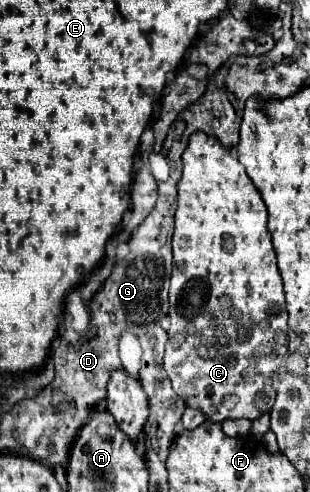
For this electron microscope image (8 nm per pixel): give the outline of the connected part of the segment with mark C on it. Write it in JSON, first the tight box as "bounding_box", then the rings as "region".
{"bounding_box":[165,131,289,423],"region":[[[201,131],[191,135],[183,153],[183,177],[177,189],[173,275],[169,287],[171,325],[167,331],[165,371],[175,393],[187,407],[201,411],[207,419],[215,423],[227,419],[253,421],[273,407],[289,343],[289,315],[271,233],[267,229],[267,209],[235,153]]]}

